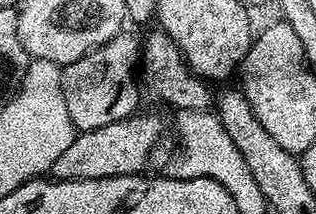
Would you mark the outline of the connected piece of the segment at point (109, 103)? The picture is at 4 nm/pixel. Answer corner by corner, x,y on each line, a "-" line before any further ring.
123,31
108,39
108,43
96,47
88,55
76,59
63,68
64,107
68,107
68,115
75,130
108,127
108,123
116,123
125,117
134,116
139,108
140,77
136,72
139,65
139,38
134,38
129,31

